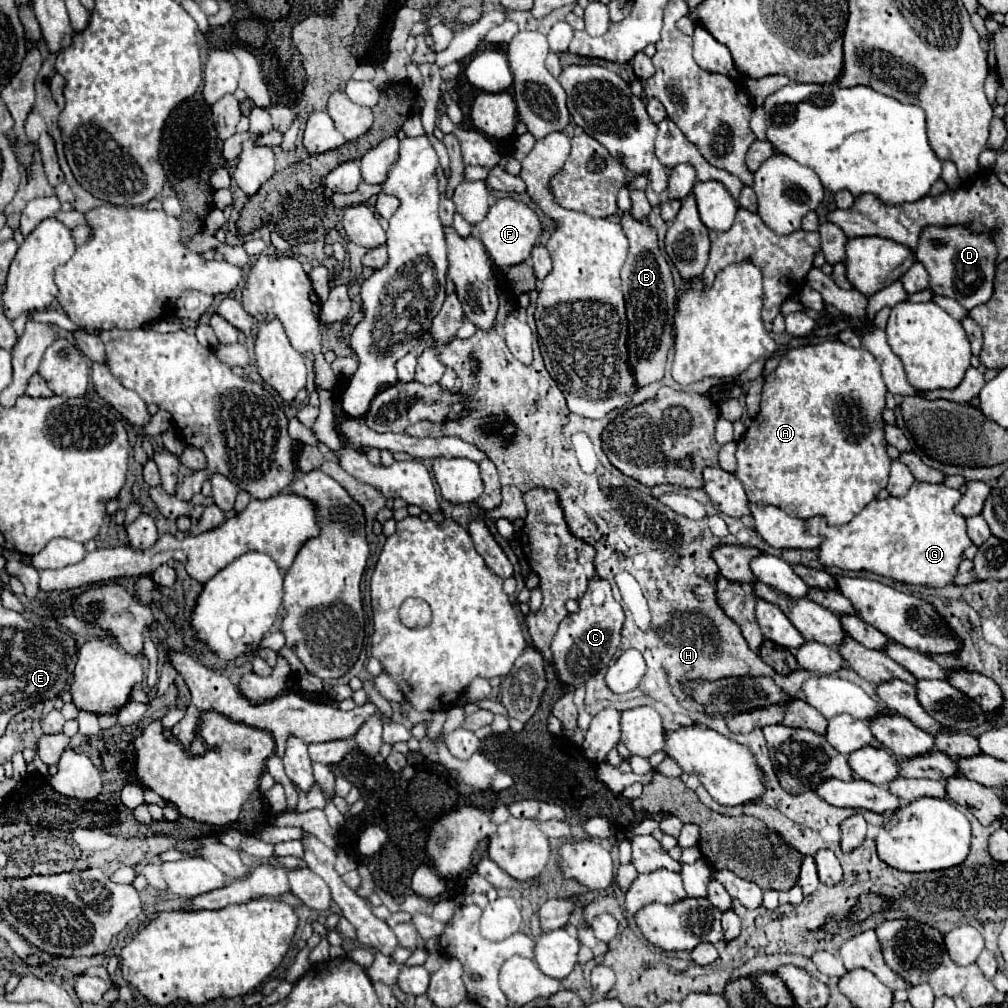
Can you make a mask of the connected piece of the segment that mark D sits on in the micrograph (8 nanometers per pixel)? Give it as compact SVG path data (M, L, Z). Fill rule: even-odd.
M950 225L950 227L924 227L916 247L916 259L926 267L930 275L930 289L936 295L952 297L968 311L976 305L988 303L994 293L994 277L996 277L996 259L998 249L992 231L976 233L966 225Z

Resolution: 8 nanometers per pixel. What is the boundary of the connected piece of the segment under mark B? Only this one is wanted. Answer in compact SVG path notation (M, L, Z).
M630 213L620 215L620 225L630 241L628 259L622 267L622 291L630 323L630 367L634 367L634 375L638 375L638 385L644 387L664 377L666 355L674 343L672 321L676 313L676 289L670 265L660 251L656 229L646 221L634 219Z

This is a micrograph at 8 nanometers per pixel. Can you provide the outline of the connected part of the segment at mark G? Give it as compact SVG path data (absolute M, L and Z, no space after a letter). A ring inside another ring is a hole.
M916 481L910 487L908 495L874 499L846 525L832 527L824 521L824 517L812 517L806 521L806 527L812 535L824 537L822 547L818 549L820 551L818 557L824 567L840 567L846 571L870 571L870 573L890 577L894 581L910 583L910 585L946 587L954 583L962 555L972 545L968 531L966 531L966 517L954 513L954 505L960 499L962 499L962 493L958 489L946 487L944 483Z

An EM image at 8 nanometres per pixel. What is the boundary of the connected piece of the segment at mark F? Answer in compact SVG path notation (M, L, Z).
M498 199L496 205L490 207L484 221L480 221L476 225L476 229L480 233L480 239L486 245L488 255L492 257L492 261L498 267L510 267L510 265L518 265L518 263L524 263L526 259L530 259L534 245L540 239L542 223L528 205L514 201L514 199Z

